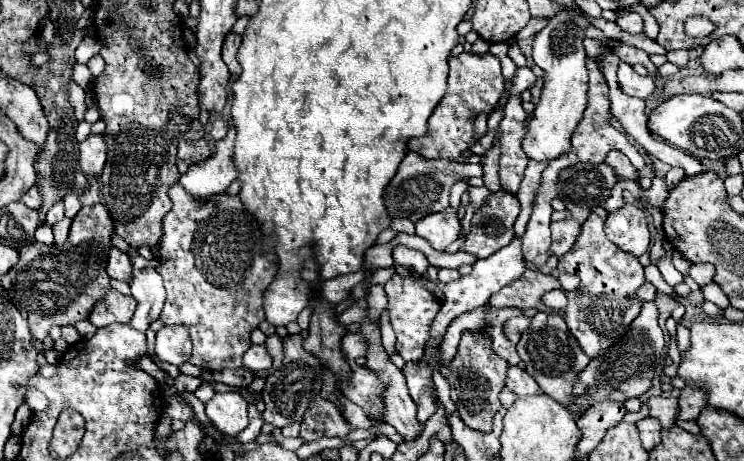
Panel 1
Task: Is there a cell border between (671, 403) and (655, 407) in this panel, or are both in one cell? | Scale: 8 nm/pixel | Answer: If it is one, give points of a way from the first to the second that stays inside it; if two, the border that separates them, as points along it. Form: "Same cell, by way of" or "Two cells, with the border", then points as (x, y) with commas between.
Same cell, by way of (663, 404)

